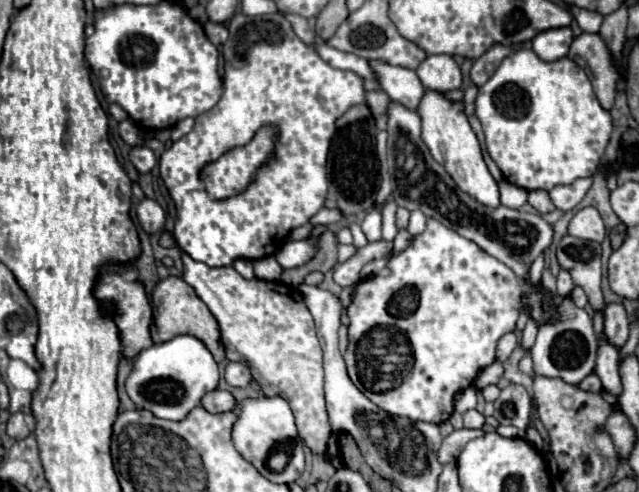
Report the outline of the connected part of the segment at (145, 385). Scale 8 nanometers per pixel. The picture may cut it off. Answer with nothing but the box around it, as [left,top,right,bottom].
[126,335,220,421]

